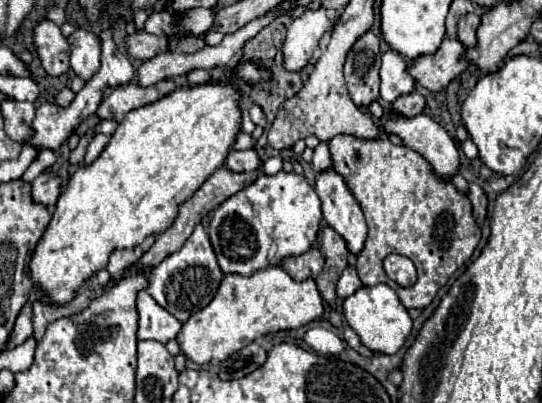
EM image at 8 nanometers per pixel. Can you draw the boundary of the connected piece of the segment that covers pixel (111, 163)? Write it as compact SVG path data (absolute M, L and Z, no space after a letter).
M236 76L228 82L212 82L194 88L184 86L154 104L128 112L104 152L90 166L82 166L74 172L56 202L52 220L46 226L42 240L38 240L30 260L30 280L34 284L36 298L44 304L56 306L72 302L84 282L106 268L106 260L114 248L140 246L146 236L160 234L170 228L178 208L194 196L194 192L214 174L216 168L224 164L238 132L240 108Z

